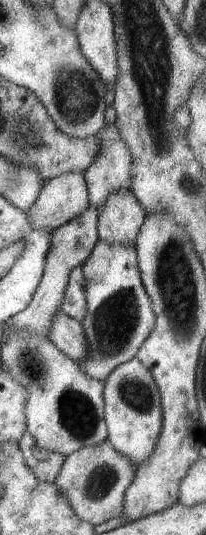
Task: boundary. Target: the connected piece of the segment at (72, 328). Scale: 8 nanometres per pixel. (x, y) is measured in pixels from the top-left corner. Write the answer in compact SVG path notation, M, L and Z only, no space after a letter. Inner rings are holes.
M62 311L53 319L49 340L73 362L80 363L87 358L88 347L83 326Z

